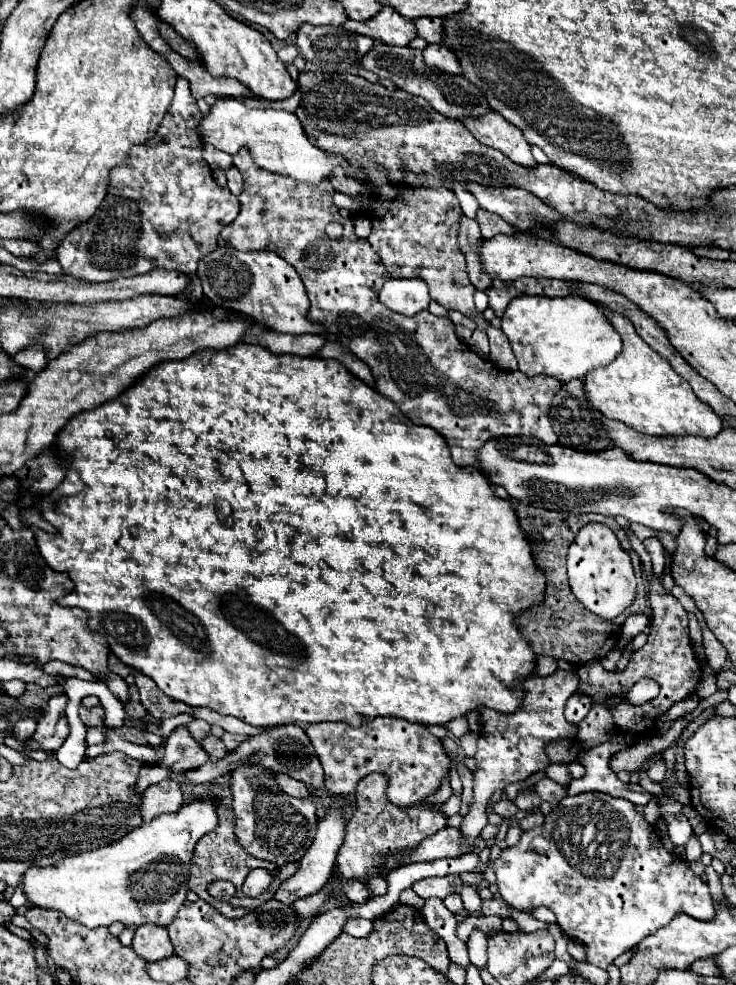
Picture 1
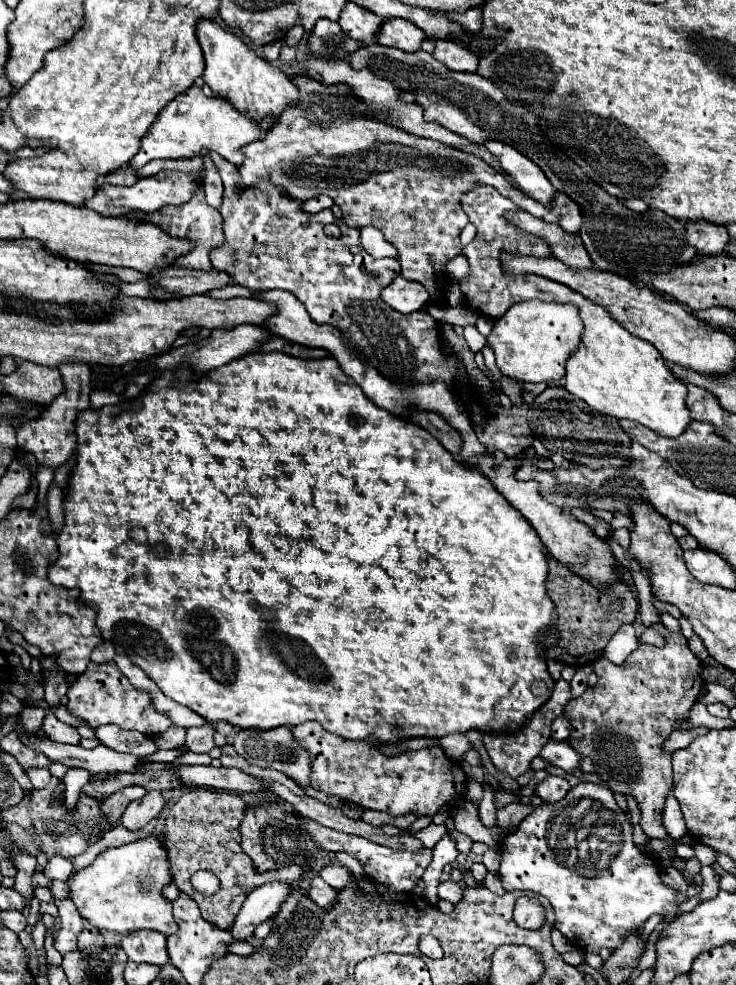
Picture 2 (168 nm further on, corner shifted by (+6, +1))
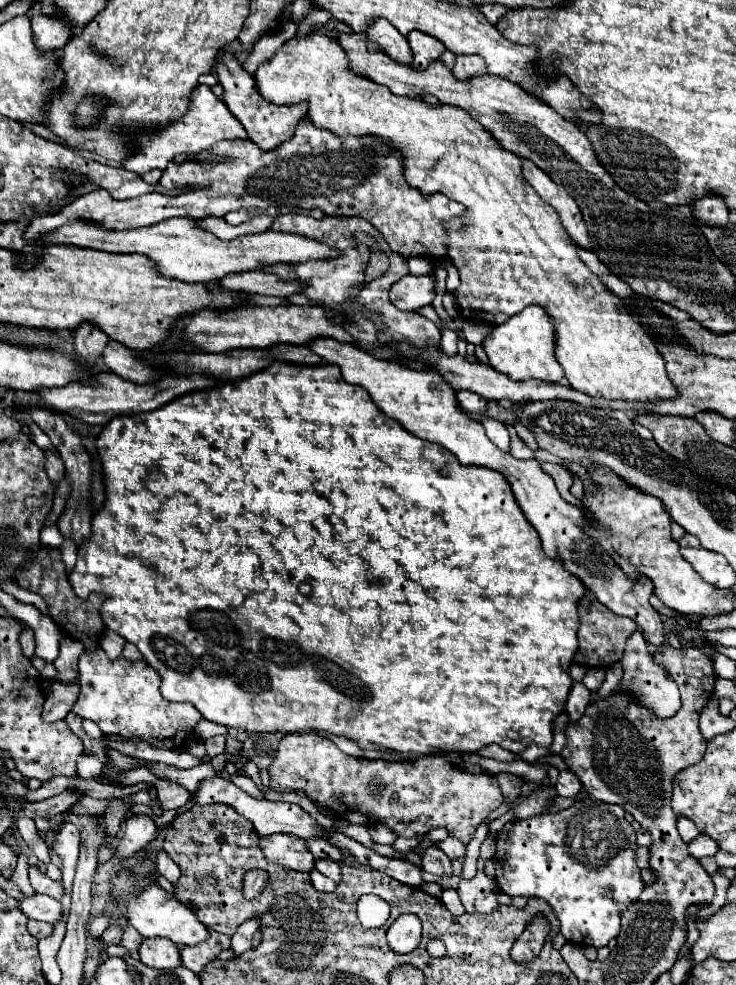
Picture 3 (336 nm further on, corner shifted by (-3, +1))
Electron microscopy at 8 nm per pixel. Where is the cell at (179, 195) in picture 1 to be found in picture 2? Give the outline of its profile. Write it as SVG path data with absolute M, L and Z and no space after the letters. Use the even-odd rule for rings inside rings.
M203 185L195 191L195 195L191 197L191 201L185 203L185 205L181 205L181 207L167 205L167 207L163 207L161 211L153 213L153 215L145 215L145 213L135 211L135 213L129 213L127 217L129 217L129 219L151 221L151 223L155 223L157 227L161 227L165 233L171 233L173 237L181 237L181 239L191 239L191 241L195 241L195 249L193 249L187 257L179 257L179 259L177 259L177 265L179 265L179 267L201 269L201 271L213 269L213 265L209 263L209 251L223 245L223 239L225 239L225 237L223 237L223 219L221 219L221 213L219 213L217 209L213 209L211 205L207 205L205 195L203 195Z

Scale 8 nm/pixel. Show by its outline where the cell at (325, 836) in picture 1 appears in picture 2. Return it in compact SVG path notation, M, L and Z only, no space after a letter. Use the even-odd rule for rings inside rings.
M267 883L263 887L257 887L245 899L245 903L231 927L231 935L235 935L235 939L239 939L239 941L249 939L259 923L267 921L269 917L273 917L279 911L281 903L287 899L289 893L291 893L291 887L285 883Z

